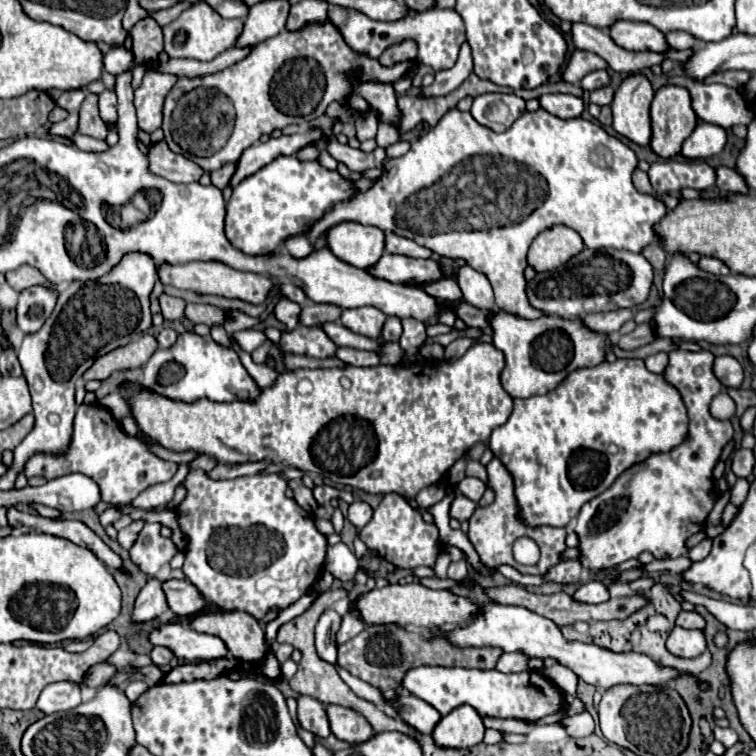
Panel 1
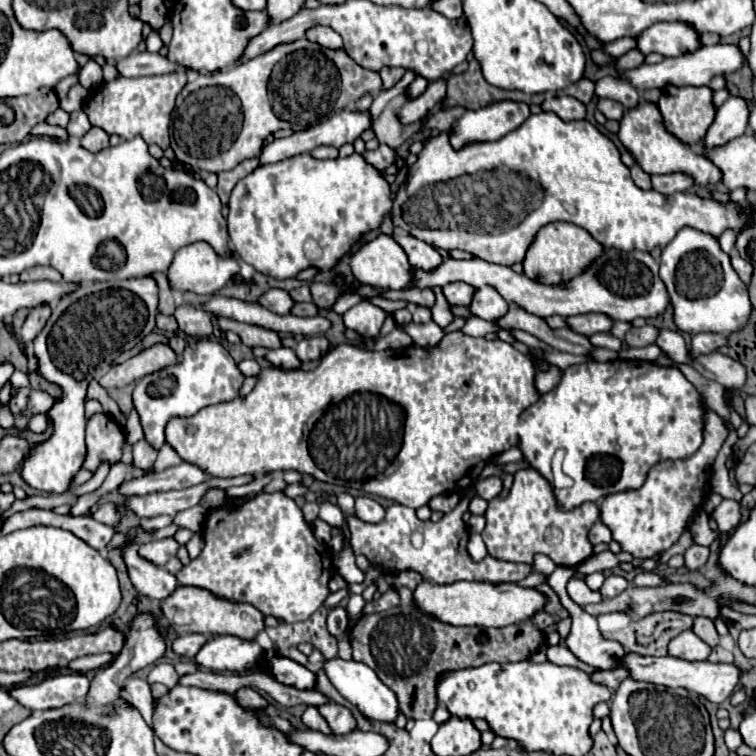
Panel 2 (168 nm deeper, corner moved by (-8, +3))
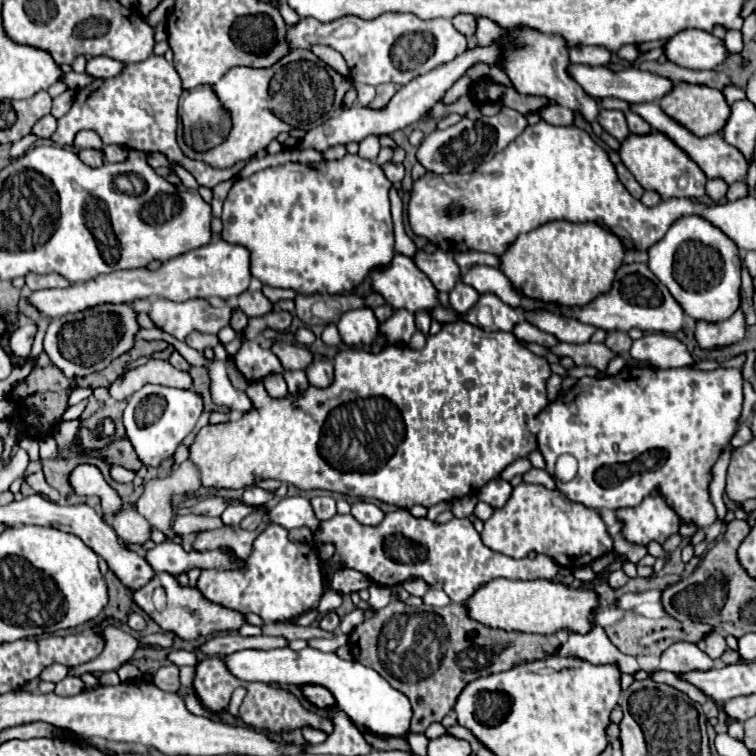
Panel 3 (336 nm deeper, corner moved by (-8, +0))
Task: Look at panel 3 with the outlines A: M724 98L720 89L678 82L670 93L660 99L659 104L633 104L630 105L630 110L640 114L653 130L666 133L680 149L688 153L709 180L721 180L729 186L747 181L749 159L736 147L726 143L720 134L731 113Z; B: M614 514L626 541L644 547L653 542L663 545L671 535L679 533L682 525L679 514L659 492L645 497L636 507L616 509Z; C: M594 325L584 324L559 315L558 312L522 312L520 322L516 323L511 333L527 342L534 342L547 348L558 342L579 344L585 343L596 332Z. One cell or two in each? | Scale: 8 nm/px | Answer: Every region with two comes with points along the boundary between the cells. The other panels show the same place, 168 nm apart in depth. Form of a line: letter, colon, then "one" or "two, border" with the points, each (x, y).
A: two, border (659, 103), (659, 106), (670, 117), (694, 134), (705, 136), (713, 132), (719, 133)
B: one
C: two, border (522, 317), (553, 334), (558, 341)

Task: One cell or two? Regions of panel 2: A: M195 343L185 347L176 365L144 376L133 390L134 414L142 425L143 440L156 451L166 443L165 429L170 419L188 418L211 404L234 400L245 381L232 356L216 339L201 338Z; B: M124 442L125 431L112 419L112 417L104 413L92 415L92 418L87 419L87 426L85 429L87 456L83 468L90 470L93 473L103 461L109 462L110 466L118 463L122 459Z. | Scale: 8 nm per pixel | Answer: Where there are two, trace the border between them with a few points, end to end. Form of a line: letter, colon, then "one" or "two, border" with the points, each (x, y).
A: one
B: one

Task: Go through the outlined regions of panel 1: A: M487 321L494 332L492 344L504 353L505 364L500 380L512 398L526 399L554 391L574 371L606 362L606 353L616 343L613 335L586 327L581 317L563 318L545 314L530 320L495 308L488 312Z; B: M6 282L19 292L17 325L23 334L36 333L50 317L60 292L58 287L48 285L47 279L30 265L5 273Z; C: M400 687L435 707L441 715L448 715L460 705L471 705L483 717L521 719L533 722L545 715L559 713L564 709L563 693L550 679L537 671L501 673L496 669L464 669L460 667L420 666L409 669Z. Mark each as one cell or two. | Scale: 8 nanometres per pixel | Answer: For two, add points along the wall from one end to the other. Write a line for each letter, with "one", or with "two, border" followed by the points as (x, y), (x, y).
A: one
B: two, border (47, 285), (33, 284), (19, 292)
C: one

